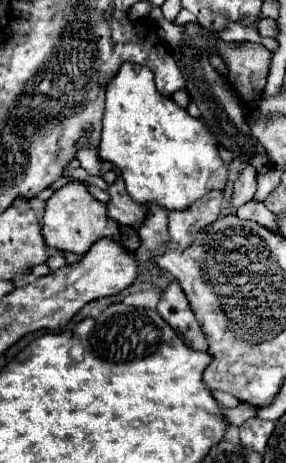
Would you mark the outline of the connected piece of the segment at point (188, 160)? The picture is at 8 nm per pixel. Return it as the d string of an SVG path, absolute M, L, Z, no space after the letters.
M122 63L122 67L118 69L118 73L108 81L106 89L106 103L104 103L104 117L102 117L102 135L100 135L100 159L102 161L110 161L112 165L116 165L120 169L120 175L124 177L124 183L126 183L126 191L130 193L130 197L136 201L136 203L152 203L156 201L158 205L166 207L168 211L170 209L186 209L188 205L192 205L196 199L200 199L204 193L212 191L212 189L224 189L226 187L226 165L222 163L222 159L218 157L218 151L216 151L216 141L214 137L208 133L208 129L198 121L194 119L192 115L188 115L186 109L182 109L172 97L164 97L162 93L158 93L156 85L154 85L154 75L150 73L150 69L146 67L140 67L136 63Z

